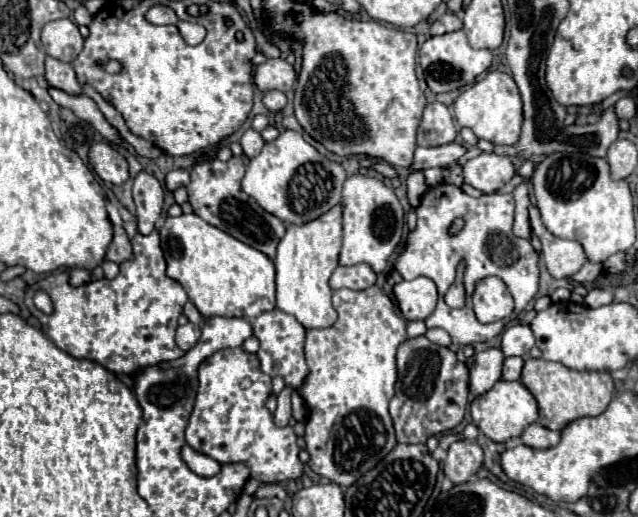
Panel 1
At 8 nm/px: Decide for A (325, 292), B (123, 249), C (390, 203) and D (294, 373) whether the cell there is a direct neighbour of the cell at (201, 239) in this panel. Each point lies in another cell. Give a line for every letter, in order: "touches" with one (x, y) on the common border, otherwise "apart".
A: touches (275, 282)
B: apart
C: apart
D: touches (263, 312)

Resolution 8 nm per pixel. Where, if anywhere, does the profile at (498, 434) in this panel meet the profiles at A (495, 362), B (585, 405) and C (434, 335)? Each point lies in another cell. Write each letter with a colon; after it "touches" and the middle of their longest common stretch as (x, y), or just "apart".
A: touches (489, 389)
B: touches (533, 397)
C: apart

